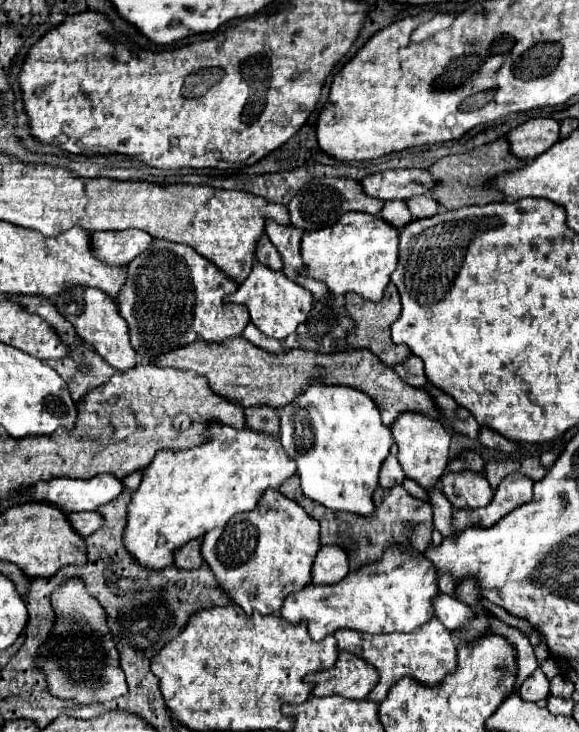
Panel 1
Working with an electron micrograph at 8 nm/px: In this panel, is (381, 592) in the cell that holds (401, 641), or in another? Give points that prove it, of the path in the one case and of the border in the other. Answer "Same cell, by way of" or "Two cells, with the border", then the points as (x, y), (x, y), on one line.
Two cells, with the border (334, 635), (341, 629), (348, 629), (362, 634), (411, 632), (425, 624), (435, 615)

